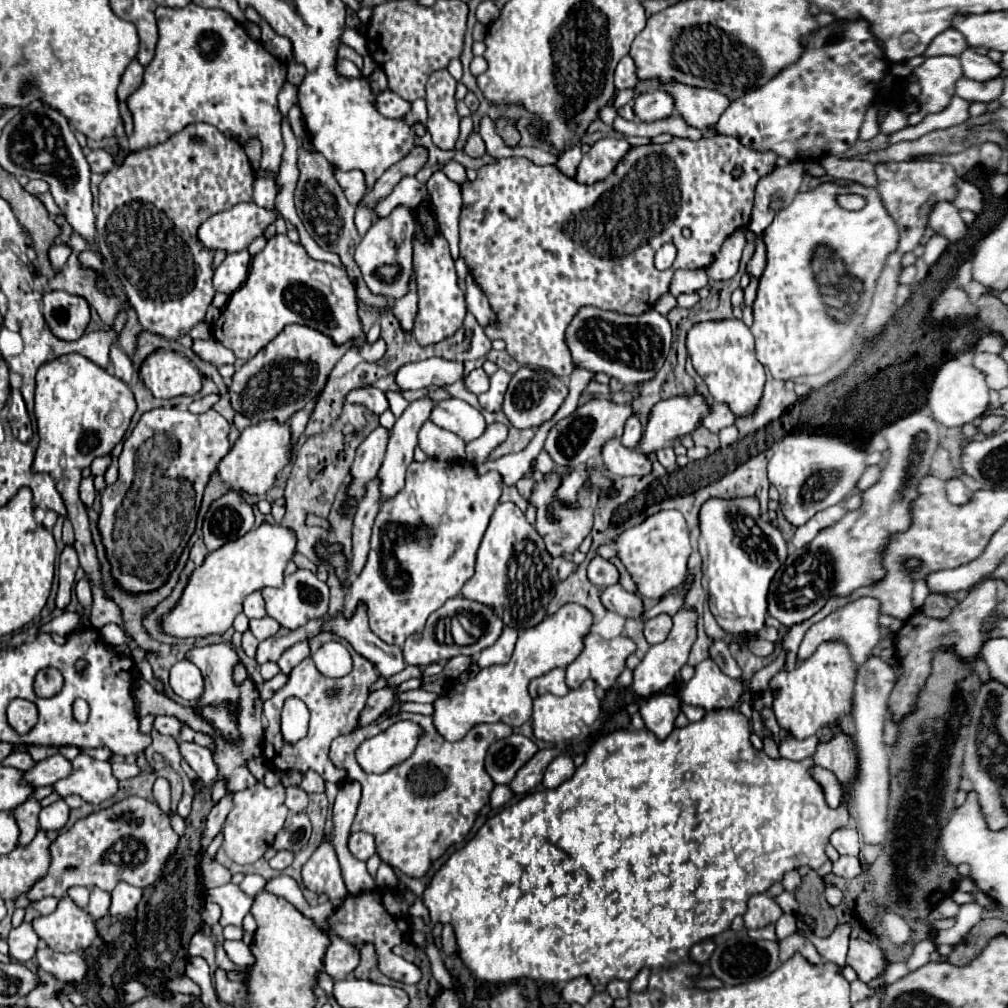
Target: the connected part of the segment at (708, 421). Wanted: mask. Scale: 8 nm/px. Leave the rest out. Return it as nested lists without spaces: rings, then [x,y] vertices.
[[[715,404],[711,414],[703,420],[703,426],[709,428],[711,432],[719,432],[721,428],[733,426],[733,424],[735,424],[735,414],[725,404]]]

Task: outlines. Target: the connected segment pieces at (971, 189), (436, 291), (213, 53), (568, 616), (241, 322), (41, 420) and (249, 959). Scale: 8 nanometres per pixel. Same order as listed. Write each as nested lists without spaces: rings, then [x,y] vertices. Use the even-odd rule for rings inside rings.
[[[961,180],[959,182],[959,194],[957,194],[957,198],[955,198],[955,206],[959,208],[959,210],[963,210],[963,208],[967,208],[967,210],[973,210],[973,212],[983,212],[983,194],[981,194],[981,190],[977,188],[977,186],[973,186],[971,182],[965,182],[965,180]]]
[[[435,234],[429,242],[421,242],[413,238],[413,272],[417,282],[417,296],[419,296],[419,312],[413,328],[413,336],[417,338],[419,346],[437,344],[449,336],[453,336],[461,326],[467,314],[465,296],[459,286],[459,278],[455,272],[455,262],[449,252],[449,244],[443,236]]]
[[[189,4],[185,8],[159,8],[155,16],[159,24],[157,52],[151,64],[145,68],[141,88],[127,100],[127,106],[135,120],[135,134],[129,138],[129,150],[145,150],[149,146],[165,142],[187,124],[207,122],[219,128],[227,138],[237,138],[241,146],[245,146],[251,138],[257,138],[261,142],[259,170],[271,172],[271,176],[277,178],[285,150],[281,136],[283,116],[277,106],[277,96],[285,86],[287,64],[269,54],[261,42],[253,40],[245,28],[221,8],[203,8]]]
[[[565,604],[535,628],[521,632],[509,664],[483,668],[467,682],[455,680],[453,696],[441,694],[433,702],[435,730],[445,740],[461,740],[473,726],[477,726],[477,722],[505,722],[511,728],[525,724],[531,718],[531,696],[527,692],[529,682],[553,668],[565,668],[569,662],[573,662],[581,652],[583,636],[589,630],[591,612],[579,604]]]
[[[275,234],[267,240],[267,246],[253,256],[245,284],[231,294],[229,302],[221,310],[215,328],[219,332],[213,332],[213,336],[237,358],[249,360],[287,324],[309,326],[333,338],[333,344],[337,346],[353,342],[353,348],[357,348],[357,354],[365,362],[377,362],[385,354],[385,344],[369,344],[361,332],[355,286],[347,272],[327,262],[313,260],[305,252],[303,244],[291,242],[285,234]]]
[[[67,354],[57,360],[43,364],[37,372],[37,390],[35,390],[35,416],[37,416],[37,434],[39,446],[33,460],[33,472],[51,474],[61,500],[67,506],[67,518],[75,530],[75,550],[79,552],[81,568],[85,570],[91,590],[93,590],[93,608],[91,608],[91,624],[105,626],[117,624],[123,628],[121,608],[113,598],[105,596],[101,564],[97,558],[97,550],[93,544],[87,510],[79,498],[79,482],[81,472],[91,466],[91,462],[99,456],[107,456],[117,442],[125,436],[131,416],[135,412],[135,400],[125,382],[111,376],[107,370],[89,362],[81,354]],[[117,412],[119,422],[117,428],[107,424],[107,416]],[[61,460],[65,460],[65,472],[61,476]]]
[[[225,940],[223,948],[225,948],[225,952],[233,964],[237,964],[237,966],[251,966],[253,964],[253,956],[251,956],[249,946],[245,942]]]

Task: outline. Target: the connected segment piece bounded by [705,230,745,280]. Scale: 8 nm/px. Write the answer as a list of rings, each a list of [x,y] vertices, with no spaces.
[[[745,230],[733,232],[721,246],[717,260],[705,270],[713,280],[729,280],[739,272],[741,252],[745,248]]]

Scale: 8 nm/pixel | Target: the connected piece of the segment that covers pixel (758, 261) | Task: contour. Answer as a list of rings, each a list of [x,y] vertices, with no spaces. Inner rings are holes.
[[[759,240],[757,250],[755,250],[755,254],[753,254],[753,258],[751,258],[749,266],[747,266],[747,272],[753,278],[759,278],[763,274],[763,270],[765,270],[765,244],[763,244],[763,240]]]

